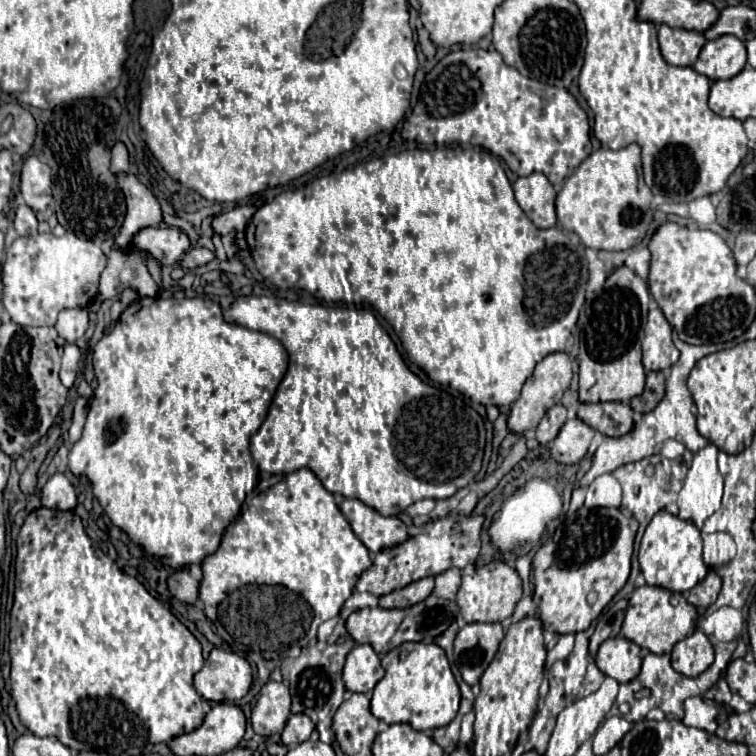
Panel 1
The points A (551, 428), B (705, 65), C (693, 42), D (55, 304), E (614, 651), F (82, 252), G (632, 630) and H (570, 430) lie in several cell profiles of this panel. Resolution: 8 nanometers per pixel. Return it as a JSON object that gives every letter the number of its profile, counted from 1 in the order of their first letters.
{"A":1,"B":2,"C":3,"D":4,"E":5,"F":4,"G":6,"H":7}

